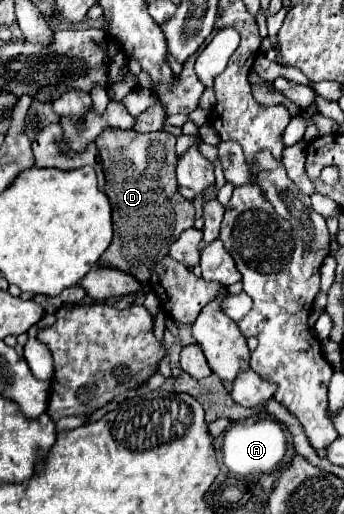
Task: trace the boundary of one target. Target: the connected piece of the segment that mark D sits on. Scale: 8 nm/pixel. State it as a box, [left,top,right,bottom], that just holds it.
[96,130,194,286]

